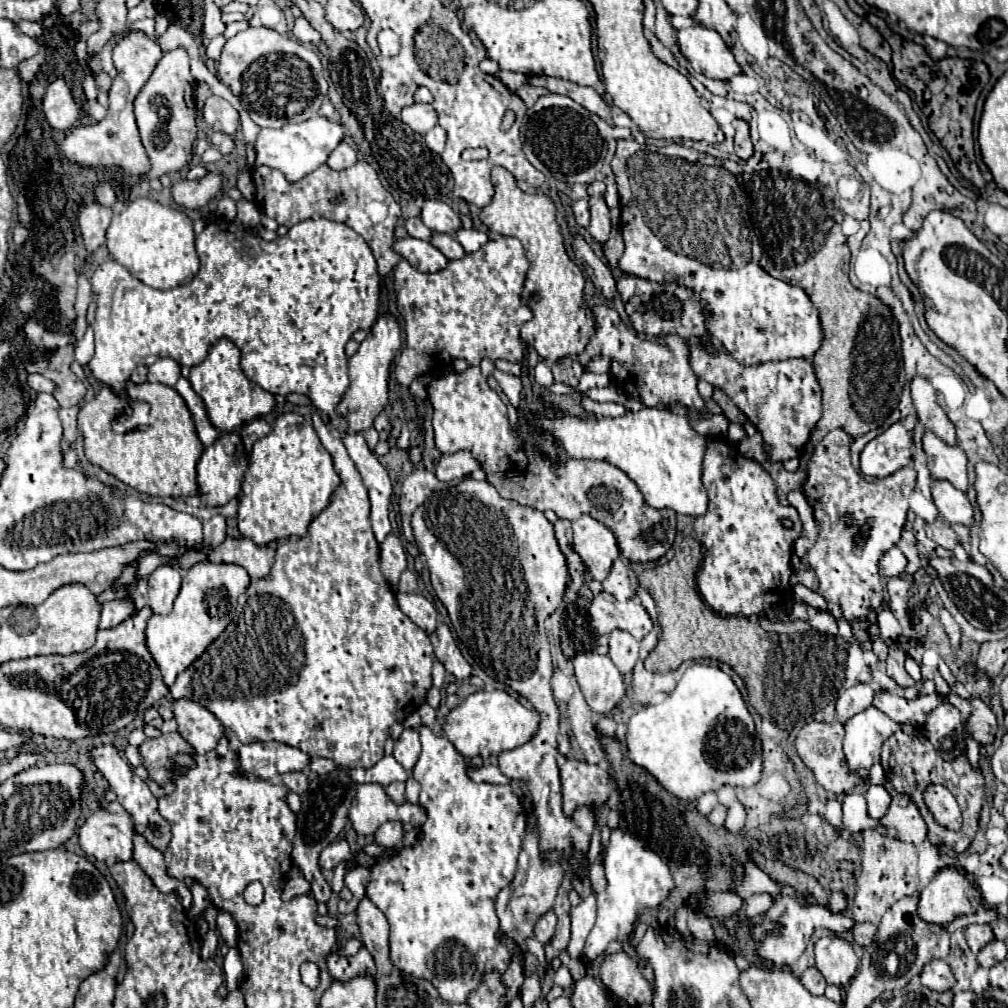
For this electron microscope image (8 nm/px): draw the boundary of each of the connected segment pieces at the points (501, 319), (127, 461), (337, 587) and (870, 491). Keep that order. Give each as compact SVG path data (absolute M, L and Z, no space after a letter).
M497 236L481 246L477 252L467 254L461 260L451 260L445 270L435 272L433 276L419 272L407 260L401 260L395 270L395 292L397 292L397 308L405 320L405 348L401 350L399 362L395 366L395 376L401 386L409 386L417 376L425 374L441 374L441 370L449 368L453 360L463 358L471 366L479 366L483 358L491 360L509 360L521 362L523 348L519 330L525 320L531 318L531 310L521 304L521 288L525 282L525 274L529 270L529 260L523 244L517 238Z
M129 382L129 400L133 402L147 402L151 404L151 412L155 416L155 426L149 426L145 430L135 430L129 434L115 434L111 430L111 422L115 420L115 416L121 410L121 402L123 398L117 396L109 386L103 386L101 392L91 400L85 402L79 410L79 432L85 440L85 456L89 458L91 464L101 466L105 472L113 474L117 480L121 480L123 484L127 484L129 488L135 488L137 492L149 494L149 496L197 496L199 494L199 486L197 486L197 472L195 472L195 464L201 458L203 452L203 444L197 436L195 430L195 420L185 404L185 400L177 394L175 388L169 388L165 384L133 384Z
M313 412L311 420L313 420L313 428L315 428L321 444L333 456L333 464L341 478L341 486L333 492L329 506L319 516L313 518L313 522L309 524L309 530L303 538L289 538L277 546L275 564L273 564L271 572L261 580L253 580L249 584L249 588L245 590L245 594L239 596L237 618L231 626L233 630L225 630L185 672L181 672L177 676L175 684L169 688L167 700L173 702L179 698L189 698L189 700L205 706L209 712L213 712L223 722L225 728L229 728L237 734L241 744L275 740L275 742L283 742L287 746L299 748L299 750L307 752L309 756L329 758L329 760L337 762L337 766L341 766L341 768L349 768L349 770L351 768L371 768L383 756L383 746L385 746L385 740L389 738L389 728L395 722L403 722L411 712L415 712L425 702L425 694L431 688L431 666L435 662L435 654L433 654L429 634L425 630L421 630L415 622L411 622L409 616L405 616L399 610L395 594L391 592L387 580L381 574L379 544L377 544L371 524L369 524L369 496L367 496L367 488L363 486L363 480L361 480L353 460L349 460L343 442L333 432L333 428L321 418L319 412Z
M839 428L829 432L811 454L803 494L813 508L819 534L801 558L817 574L817 594L839 604L849 624L855 620L877 620L877 608L883 602L877 564L899 542L909 510L909 496L915 488L915 470L911 468L901 468L887 478L867 480L851 466L851 442L853 438Z

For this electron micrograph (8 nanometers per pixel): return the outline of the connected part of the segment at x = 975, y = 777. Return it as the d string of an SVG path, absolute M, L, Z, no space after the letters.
M961 756L961 758L953 760L953 762L949 762L949 792L957 798L957 804L961 806L961 812L963 812L963 826L961 826L959 832L951 832L951 830L939 826L937 822L929 822L927 804L925 804L925 802L915 802L915 804L917 804L917 808L921 810L921 814L923 814L923 818L925 818L925 822L927 822L927 828L929 828L927 836L929 836L929 840L931 840L933 844L943 844L943 846L951 848L953 852L961 854L961 852L965 852L965 850L969 848L971 840L975 838L977 822L979 822L979 812L981 812L985 803L985 780L983 780L983 774L981 774L979 770L971 768L971 764L967 762L965 756Z

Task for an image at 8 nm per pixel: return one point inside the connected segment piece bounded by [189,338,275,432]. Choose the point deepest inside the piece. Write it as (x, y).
(231, 398)

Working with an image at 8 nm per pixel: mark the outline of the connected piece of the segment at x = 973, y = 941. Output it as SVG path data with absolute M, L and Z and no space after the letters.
M971 924L965 928L965 938L969 948L977 954L985 944L989 944L989 940L993 940L993 930L989 924Z

